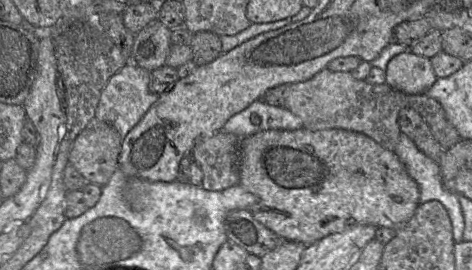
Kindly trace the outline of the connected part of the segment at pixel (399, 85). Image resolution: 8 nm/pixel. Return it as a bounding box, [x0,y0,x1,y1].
[385,51,437,95]

